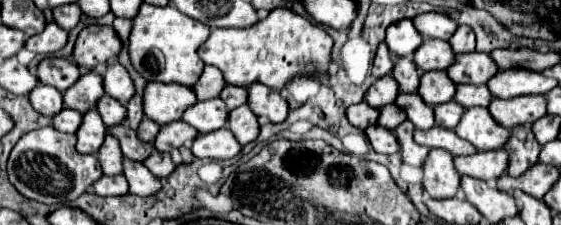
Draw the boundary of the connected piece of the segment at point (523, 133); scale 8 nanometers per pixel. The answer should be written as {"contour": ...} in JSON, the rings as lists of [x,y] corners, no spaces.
{"contour":[[[517,126],[511,128],[511,136],[503,146],[505,152],[509,152],[509,176],[521,176],[529,166],[537,162],[539,156],[539,142],[535,140],[529,126]]]}

